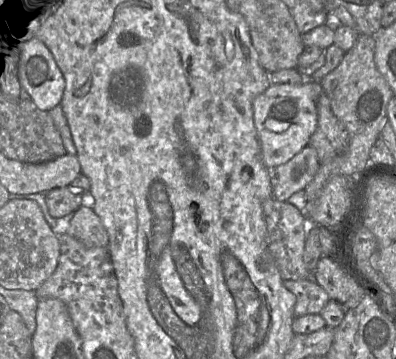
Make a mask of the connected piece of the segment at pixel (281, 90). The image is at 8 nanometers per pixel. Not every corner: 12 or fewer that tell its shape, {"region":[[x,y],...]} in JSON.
{"region":[[319,81],[271,84],[253,100],[261,160],[309,143]]}

